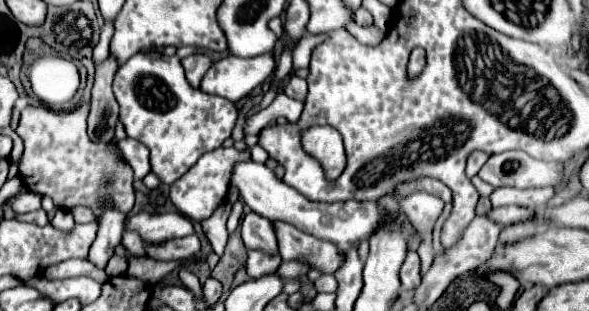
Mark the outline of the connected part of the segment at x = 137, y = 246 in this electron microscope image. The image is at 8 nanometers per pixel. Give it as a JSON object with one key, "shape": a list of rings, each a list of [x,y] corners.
{"shape":[[[126,231],[122,237],[122,245],[132,253],[132,255],[146,255],[144,251],[144,241],[138,231]]]}

